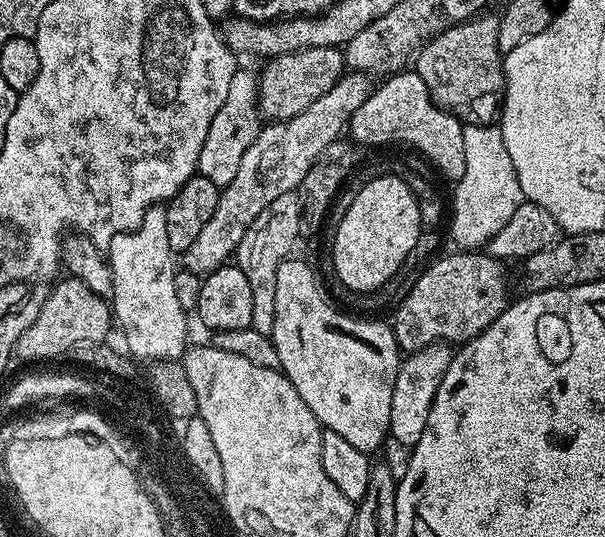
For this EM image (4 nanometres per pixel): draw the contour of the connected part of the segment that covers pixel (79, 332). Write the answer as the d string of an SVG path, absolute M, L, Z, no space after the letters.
M65 279L61 284L53 283L52 293L49 291L45 295L44 304L41 306L44 312L40 313L36 325L21 341L19 351L23 355L51 355L69 344L84 339L89 344L98 345L106 338L107 330L114 325L114 313L107 299L92 293L80 280Z

